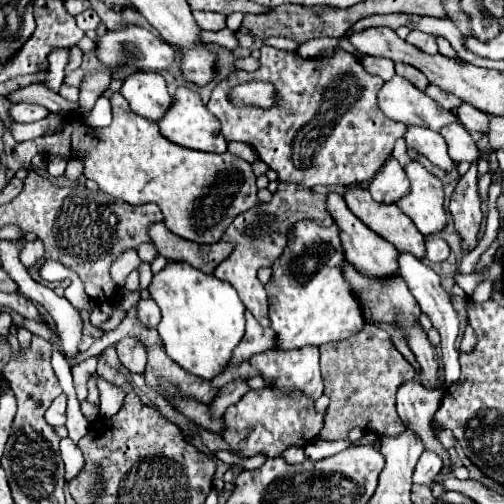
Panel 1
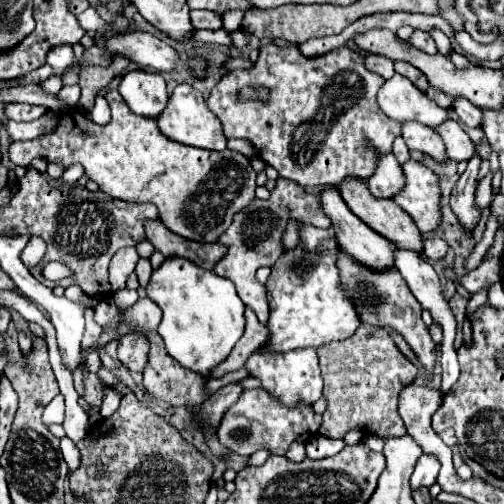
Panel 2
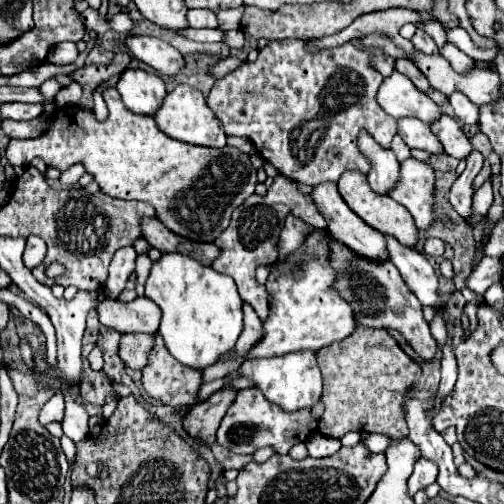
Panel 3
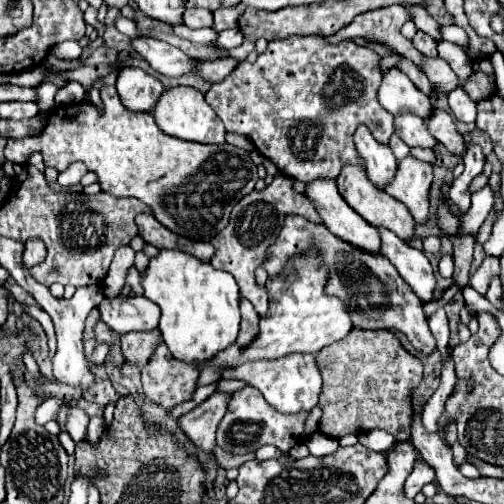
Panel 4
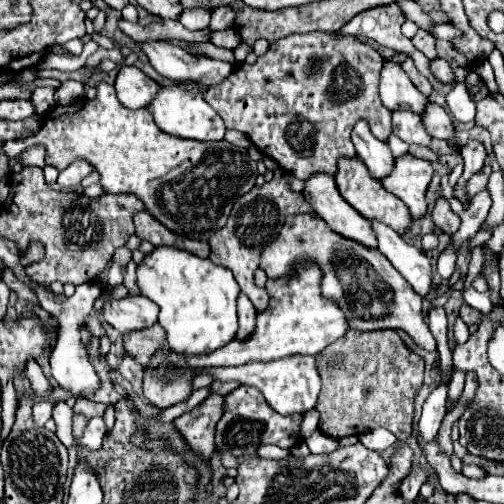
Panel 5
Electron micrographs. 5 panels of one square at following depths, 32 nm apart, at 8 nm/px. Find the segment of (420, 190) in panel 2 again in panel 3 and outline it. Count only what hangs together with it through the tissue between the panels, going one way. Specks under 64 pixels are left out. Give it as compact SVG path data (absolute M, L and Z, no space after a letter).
M406 158L400 162L400 184L388 192L396 202L404 204L418 228L428 228L434 220L432 198L434 192L434 170L430 164L416 158Z

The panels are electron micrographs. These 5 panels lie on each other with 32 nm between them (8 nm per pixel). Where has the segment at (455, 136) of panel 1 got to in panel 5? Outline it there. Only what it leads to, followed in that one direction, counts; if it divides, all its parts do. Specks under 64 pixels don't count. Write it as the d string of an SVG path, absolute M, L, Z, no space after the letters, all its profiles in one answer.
M428 102L428 108L424 108L424 112L420 116L422 116L424 128L426 128L426 132L430 136L446 140L450 146L456 146L452 118L450 118L450 114L442 106L438 106L434 102Z

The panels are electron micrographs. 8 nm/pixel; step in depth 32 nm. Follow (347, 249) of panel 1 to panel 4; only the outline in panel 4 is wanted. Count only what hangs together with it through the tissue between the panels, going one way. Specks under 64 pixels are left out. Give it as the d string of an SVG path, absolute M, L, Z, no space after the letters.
M312 180L312 184L306 184L306 196L334 236L366 252L380 252L380 236L376 228L344 204L336 180Z

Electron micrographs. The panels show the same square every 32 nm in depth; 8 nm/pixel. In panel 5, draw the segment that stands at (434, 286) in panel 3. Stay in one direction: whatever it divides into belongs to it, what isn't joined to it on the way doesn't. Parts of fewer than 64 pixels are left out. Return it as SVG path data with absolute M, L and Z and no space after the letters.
M370 220L370 224L372 224L372 230L376 232L378 250L408 280L408 284L422 296L428 290L432 290L432 270L424 250L410 246L408 242L402 240L398 232L388 228L386 224L380 224L378 220Z

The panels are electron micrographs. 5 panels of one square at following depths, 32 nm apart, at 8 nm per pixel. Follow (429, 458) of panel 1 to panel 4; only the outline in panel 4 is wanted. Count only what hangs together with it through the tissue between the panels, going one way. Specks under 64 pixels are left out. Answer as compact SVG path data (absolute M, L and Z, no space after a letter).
M416 462L412 474L408 476L408 480L404 484L404 494L408 498L414 498L422 490L422 486L432 482L432 480L434 480L434 470L428 464L424 464L424 462Z

